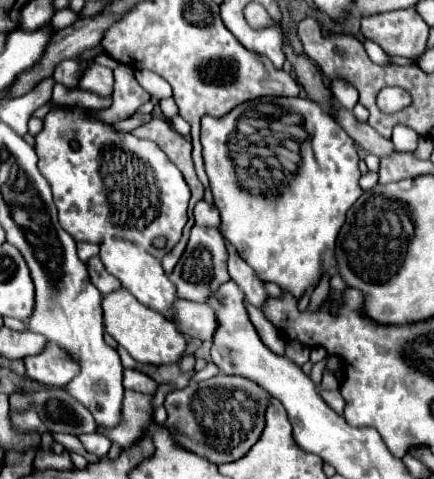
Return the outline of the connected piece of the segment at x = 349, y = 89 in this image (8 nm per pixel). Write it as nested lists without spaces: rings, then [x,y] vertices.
[[[335,77],[335,79],[329,81],[329,89],[333,91],[333,97],[341,105],[345,105],[347,109],[355,107],[355,103],[357,103],[357,89],[349,81],[345,81],[343,77]]]

